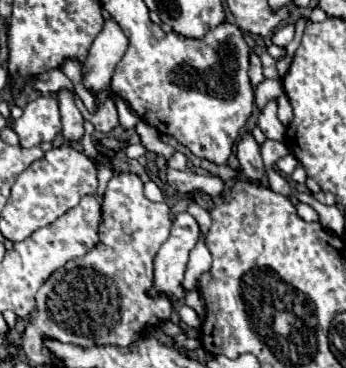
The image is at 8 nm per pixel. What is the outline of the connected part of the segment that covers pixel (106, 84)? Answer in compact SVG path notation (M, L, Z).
M106 19L102 31L94 39L86 63L82 65L82 79L92 93L110 89L110 79L122 55L126 53L128 37L114 19Z

